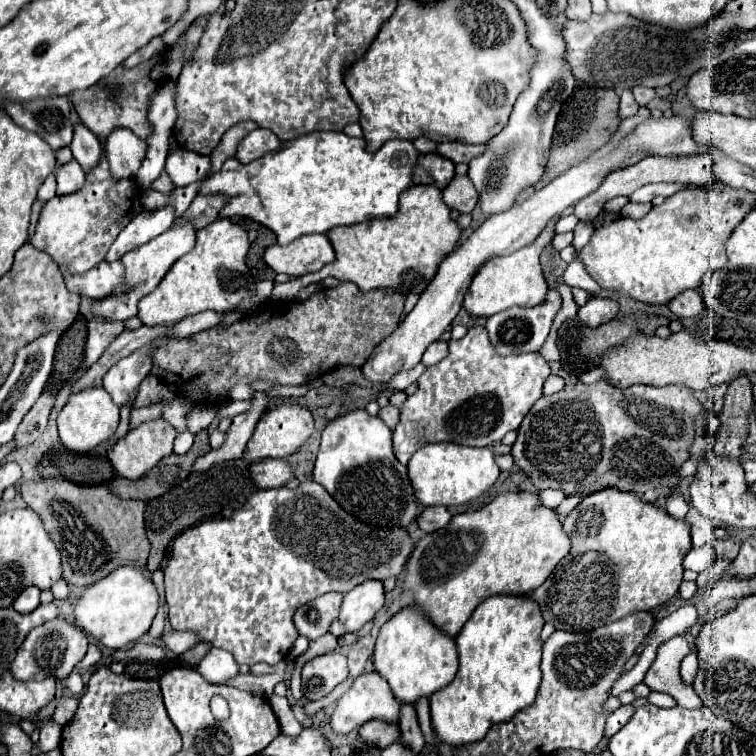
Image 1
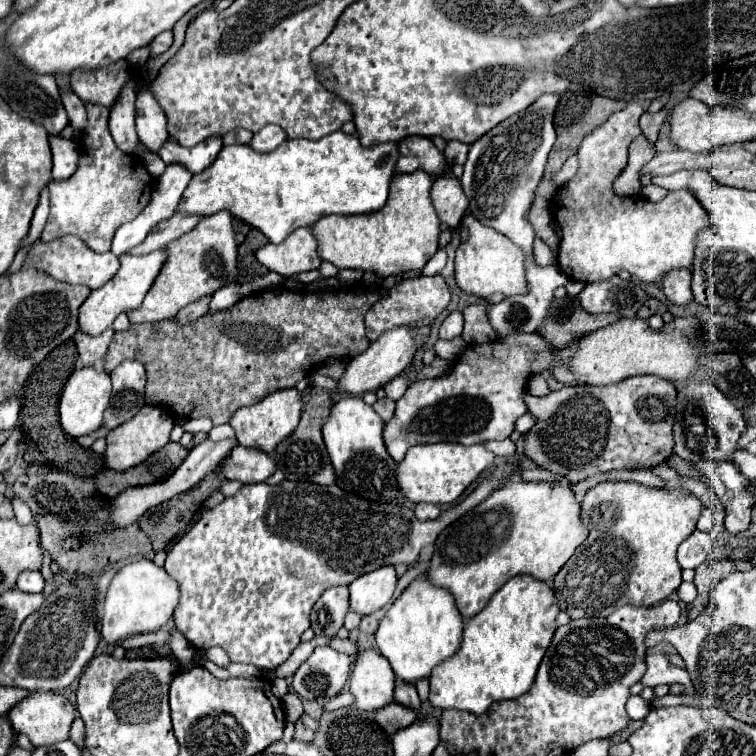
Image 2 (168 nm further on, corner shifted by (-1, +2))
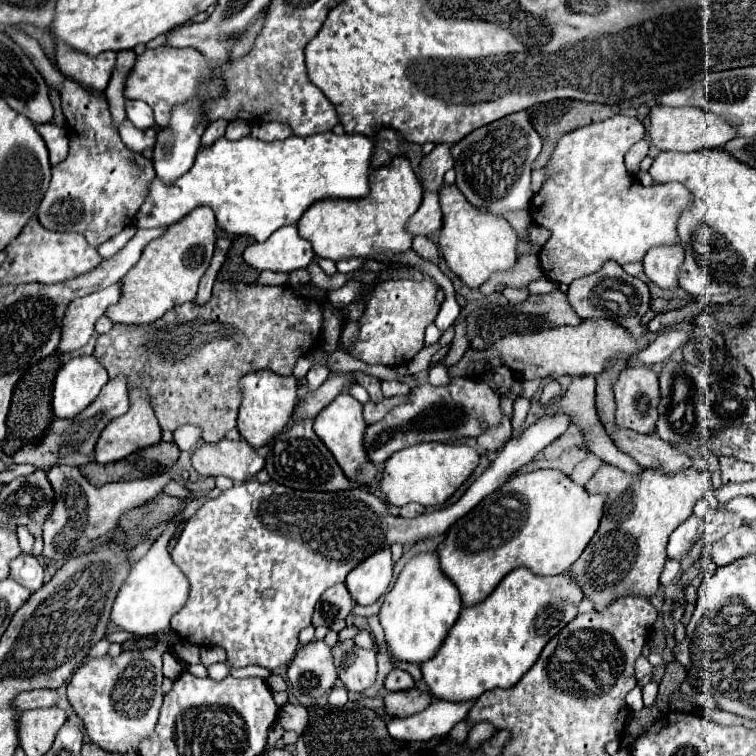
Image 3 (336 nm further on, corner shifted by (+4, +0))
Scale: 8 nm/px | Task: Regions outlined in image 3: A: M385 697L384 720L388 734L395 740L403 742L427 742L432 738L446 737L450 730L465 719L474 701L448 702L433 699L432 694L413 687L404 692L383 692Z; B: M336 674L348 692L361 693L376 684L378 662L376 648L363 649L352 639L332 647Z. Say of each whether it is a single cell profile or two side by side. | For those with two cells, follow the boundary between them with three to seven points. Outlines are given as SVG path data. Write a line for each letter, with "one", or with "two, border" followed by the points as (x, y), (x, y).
A: two, border (433, 699), (423, 709), (412, 715), (402, 717), (385, 716)
B: one

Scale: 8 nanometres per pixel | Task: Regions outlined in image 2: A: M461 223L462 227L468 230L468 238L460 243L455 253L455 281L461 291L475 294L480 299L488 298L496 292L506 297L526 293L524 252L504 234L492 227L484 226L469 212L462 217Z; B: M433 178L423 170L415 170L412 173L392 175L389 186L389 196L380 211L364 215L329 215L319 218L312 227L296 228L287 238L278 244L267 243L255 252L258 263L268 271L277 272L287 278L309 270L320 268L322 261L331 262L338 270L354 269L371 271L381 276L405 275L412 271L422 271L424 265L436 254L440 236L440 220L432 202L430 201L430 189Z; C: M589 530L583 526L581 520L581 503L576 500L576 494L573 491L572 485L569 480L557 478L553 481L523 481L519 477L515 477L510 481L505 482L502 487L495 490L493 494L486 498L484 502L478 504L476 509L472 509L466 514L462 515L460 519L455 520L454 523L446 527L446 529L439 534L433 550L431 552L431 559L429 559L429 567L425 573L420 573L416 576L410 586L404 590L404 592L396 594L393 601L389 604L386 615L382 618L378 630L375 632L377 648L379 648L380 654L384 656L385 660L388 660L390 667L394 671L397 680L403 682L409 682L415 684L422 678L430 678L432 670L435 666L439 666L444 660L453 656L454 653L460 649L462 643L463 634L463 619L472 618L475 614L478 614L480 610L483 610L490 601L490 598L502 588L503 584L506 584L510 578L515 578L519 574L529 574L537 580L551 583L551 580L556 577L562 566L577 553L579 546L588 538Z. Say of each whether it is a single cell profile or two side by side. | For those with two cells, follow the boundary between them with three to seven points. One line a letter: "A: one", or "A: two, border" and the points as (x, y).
A: one
B: two, border (311, 227), (311, 233), (316, 243), (316, 251), (322, 260)
C: two, border (426, 572), (427, 577), (435, 585), (443, 586), (451, 594), (463, 618)

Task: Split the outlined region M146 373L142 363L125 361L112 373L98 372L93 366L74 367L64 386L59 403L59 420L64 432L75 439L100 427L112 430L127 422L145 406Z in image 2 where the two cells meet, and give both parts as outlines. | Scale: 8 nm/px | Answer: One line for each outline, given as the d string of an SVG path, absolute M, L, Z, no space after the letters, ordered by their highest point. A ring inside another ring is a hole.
M133 360L119 364L109 376L113 391L108 409L103 414L102 428L106 430L127 422L145 406L147 379L142 363Z
M93 366L74 367L64 386L59 403L59 420L64 432L75 439L102 427L103 414L108 409L113 386L109 373L98 372Z

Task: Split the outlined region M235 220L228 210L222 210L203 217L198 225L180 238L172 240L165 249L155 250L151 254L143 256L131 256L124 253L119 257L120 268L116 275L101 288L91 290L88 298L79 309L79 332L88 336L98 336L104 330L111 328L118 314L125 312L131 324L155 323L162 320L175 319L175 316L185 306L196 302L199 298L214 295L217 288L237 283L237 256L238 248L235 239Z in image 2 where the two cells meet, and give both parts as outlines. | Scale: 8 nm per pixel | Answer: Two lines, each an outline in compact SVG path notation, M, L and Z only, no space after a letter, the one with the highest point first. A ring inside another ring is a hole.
M228 210L203 217L198 225L165 247L166 261L138 308L125 311L131 324L155 323L175 319L185 306L199 298L214 295L217 288L237 283L238 248L235 220Z
M165 249L155 250L155 252L143 256L131 256L124 253L122 257L119 257L119 261L120 268L116 271L116 275L101 288L91 290L91 294L80 306L79 332L88 336L98 336L104 330L111 328L118 314L138 308L144 301L156 276L161 272L160 268L166 261L166 253Z

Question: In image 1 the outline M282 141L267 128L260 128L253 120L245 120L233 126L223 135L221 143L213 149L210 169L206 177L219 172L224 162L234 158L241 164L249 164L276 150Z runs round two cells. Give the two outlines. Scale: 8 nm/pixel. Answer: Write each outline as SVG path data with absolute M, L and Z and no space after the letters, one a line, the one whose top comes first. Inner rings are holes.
M245 120L227 130L227 133L221 139L221 143L213 149L213 152L209 156L210 169L206 177L215 174L215 172L219 172L224 162L229 160L229 158L234 158L239 142L257 128L260 128L260 126L253 120Z
M257 128L247 134L237 145L235 159L241 164L249 164L262 158L267 152L276 150L282 141L267 128Z

